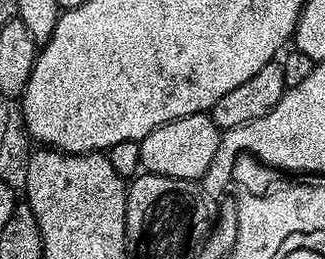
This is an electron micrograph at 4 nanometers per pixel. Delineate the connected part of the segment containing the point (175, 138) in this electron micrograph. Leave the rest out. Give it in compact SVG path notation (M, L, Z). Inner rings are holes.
M203 112L159 124L150 134L146 134L144 140L139 141L141 169L145 173L153 172L179 180L203 181L206 170L210 170L210 162L214 162L221 135L221 129L216 127L211 115Z

